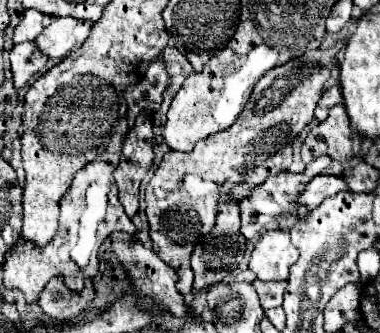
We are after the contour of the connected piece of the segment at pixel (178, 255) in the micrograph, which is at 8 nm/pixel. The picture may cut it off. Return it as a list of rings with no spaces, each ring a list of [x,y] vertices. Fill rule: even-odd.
[[[337,41],[329,49],[319,47],[315,51],[307,51],[303,57],[293,57],[285,65],[271,69],[257,81],[235,125],[199,141],[191,153],[165,153],[163,161],[157,165],[145,191],[145,213],[151,227],[149,237],[153,241],[153,251],[177,271],[179,291],[187,305],[191,305],[193,299],[193,271],[189,257],[201,237],[211,233],[215,227],[221,197],[229,195],[231,201],[243,201],[251,195],[255,185],[261,185],[267,177],[289,169],[293,139],[311,123],[317,101],[331,79],[333,61],[341,53],[343,45],[345,41]],[[189,173],[215,185],[203,185],[199,187],[199,193],[187,193],[179,187],[179,181]]]

